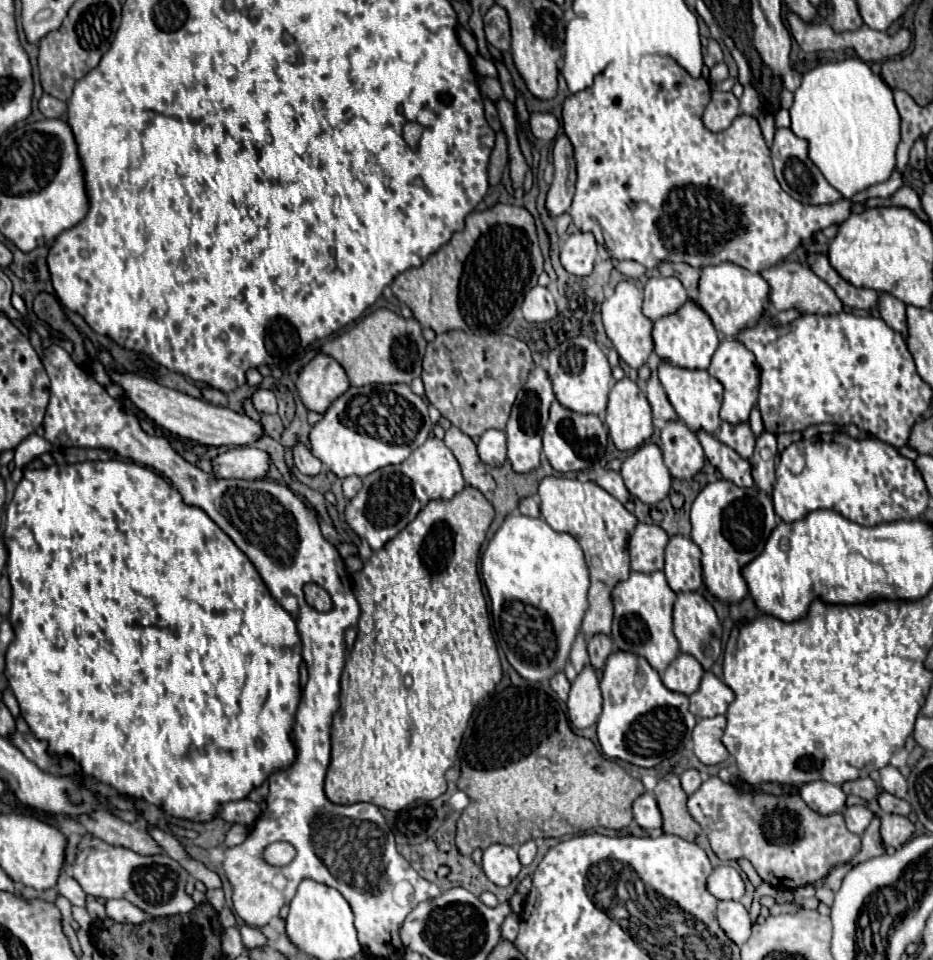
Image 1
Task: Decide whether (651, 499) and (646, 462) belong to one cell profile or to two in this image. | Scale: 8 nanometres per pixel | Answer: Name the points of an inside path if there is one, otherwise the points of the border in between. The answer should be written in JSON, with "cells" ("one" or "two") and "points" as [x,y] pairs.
{"cells":"one","points":[[656,480]]}

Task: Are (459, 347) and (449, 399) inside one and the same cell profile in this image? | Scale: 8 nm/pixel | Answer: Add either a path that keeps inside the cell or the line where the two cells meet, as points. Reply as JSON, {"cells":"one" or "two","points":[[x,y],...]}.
{"cells":"one","points":[[446,362],[451,391]]}

